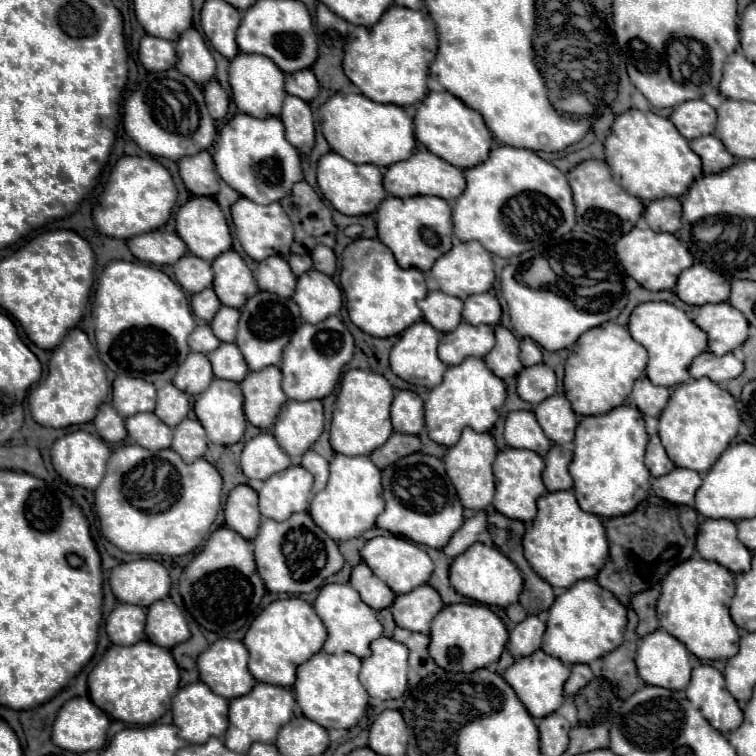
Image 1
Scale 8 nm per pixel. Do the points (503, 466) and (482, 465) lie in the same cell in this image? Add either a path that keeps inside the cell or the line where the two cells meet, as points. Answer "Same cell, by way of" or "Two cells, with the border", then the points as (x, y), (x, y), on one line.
Two cells, with the border (492, 505), (493, 498), (495, 495), (495, 479), (493, 476), (492, 467), (496, 455), (499, 453), (499, 451)

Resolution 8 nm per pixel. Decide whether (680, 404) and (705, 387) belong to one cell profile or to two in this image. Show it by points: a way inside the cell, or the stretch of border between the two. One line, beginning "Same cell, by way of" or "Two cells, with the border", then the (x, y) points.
Same cell, by way of (682, 391)

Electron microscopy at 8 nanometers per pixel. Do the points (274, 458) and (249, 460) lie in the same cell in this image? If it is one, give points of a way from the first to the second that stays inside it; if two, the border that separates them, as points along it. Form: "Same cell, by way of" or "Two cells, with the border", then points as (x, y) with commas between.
Same cell, by way of (268, 446)

